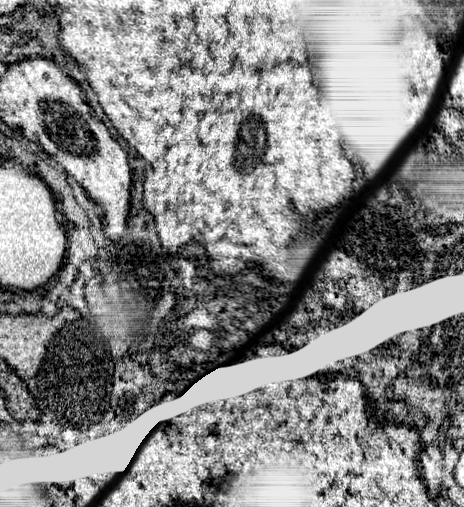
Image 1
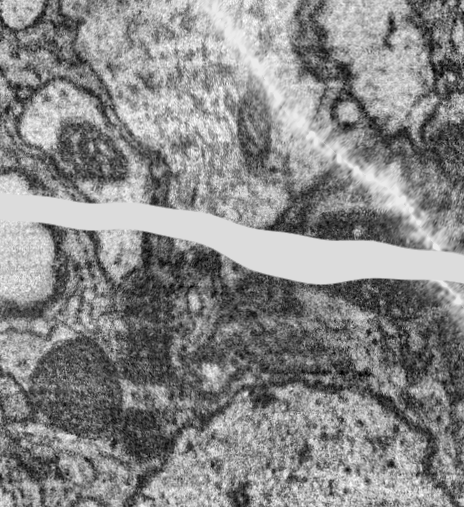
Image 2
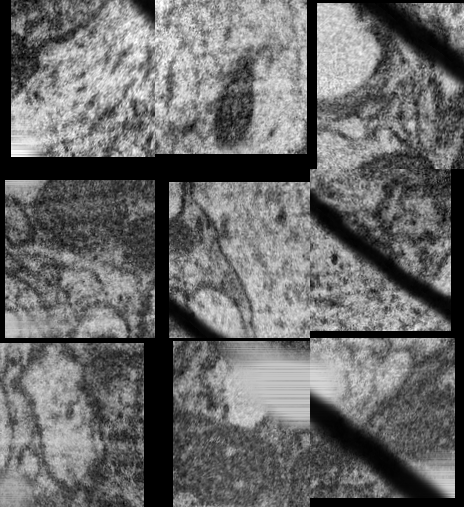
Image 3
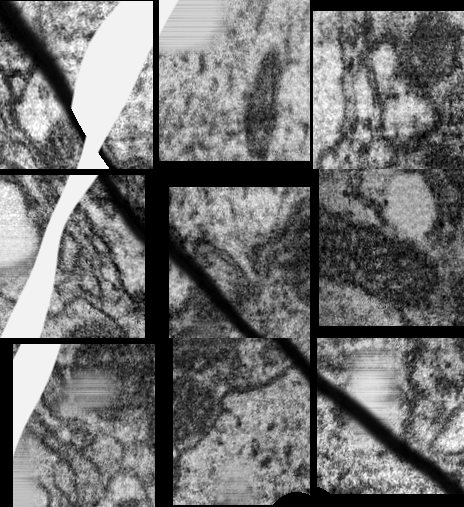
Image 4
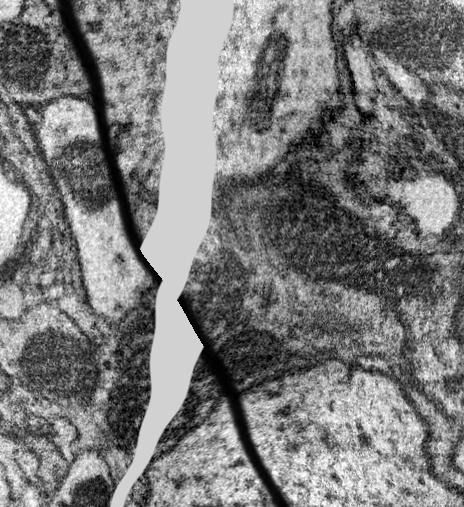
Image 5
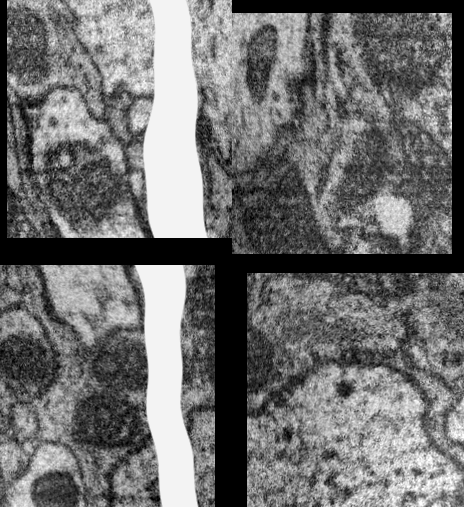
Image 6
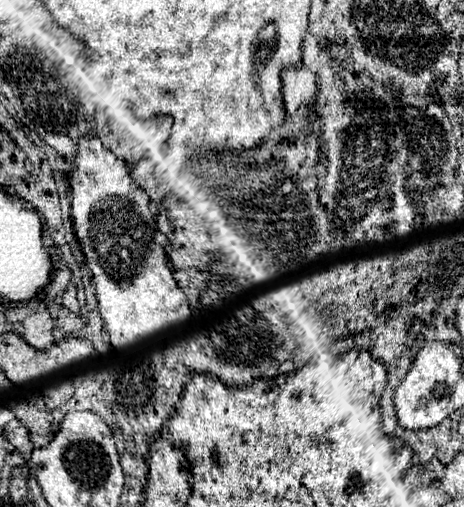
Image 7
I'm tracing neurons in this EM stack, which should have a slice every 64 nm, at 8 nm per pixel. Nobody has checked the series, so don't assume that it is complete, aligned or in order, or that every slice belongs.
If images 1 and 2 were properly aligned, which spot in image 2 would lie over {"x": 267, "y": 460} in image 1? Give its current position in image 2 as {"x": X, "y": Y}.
{"x": 274, "y": 468}

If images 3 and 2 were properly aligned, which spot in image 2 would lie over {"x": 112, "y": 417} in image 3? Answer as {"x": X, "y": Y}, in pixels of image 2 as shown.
{"x": 438, "y": 47}

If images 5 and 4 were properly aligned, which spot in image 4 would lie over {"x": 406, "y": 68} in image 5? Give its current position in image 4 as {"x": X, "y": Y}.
{"x": 410, "y": 88}

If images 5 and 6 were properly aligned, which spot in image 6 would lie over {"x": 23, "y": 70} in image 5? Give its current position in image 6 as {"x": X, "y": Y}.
{"x": 18, "y": 51}

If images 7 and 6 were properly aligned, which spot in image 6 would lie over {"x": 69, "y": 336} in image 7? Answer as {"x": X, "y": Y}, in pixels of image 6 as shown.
{"x": 9, "y": 306}

